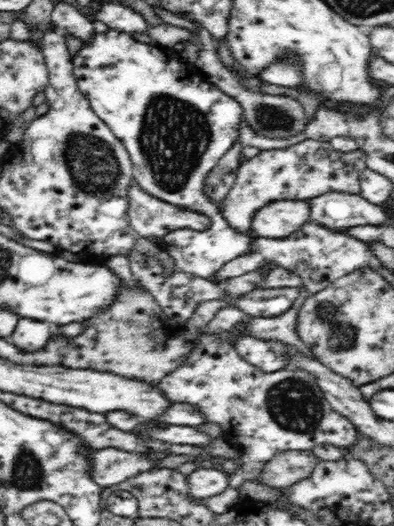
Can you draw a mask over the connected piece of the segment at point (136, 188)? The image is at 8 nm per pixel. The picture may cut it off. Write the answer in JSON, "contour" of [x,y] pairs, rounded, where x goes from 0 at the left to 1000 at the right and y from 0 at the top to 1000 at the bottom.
{"contour":[[[343,346],[325,361],[325,378],[332,433],[373,456],[409,456],[434,437],[525,437],[536,430],[520,407],[396,378]]]}

